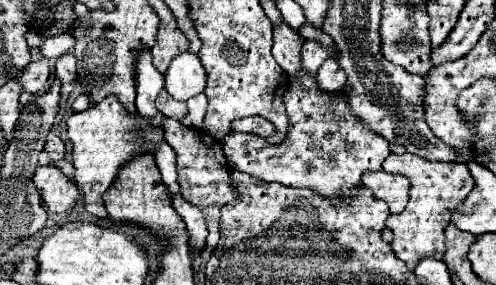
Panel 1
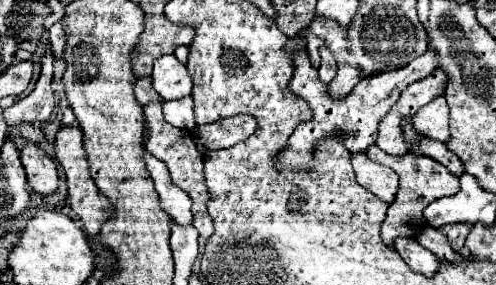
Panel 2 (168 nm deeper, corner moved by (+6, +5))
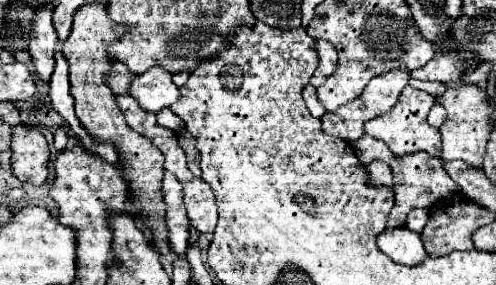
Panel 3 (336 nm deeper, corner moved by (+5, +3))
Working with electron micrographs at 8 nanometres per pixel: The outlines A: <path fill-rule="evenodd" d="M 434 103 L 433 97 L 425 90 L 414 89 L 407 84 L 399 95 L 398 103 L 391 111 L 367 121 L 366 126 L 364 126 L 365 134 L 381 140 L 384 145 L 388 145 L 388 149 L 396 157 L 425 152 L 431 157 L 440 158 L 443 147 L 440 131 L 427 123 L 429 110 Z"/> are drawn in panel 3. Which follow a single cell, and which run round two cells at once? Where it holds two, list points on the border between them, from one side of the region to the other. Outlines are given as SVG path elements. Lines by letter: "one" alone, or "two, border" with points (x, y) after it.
A: one

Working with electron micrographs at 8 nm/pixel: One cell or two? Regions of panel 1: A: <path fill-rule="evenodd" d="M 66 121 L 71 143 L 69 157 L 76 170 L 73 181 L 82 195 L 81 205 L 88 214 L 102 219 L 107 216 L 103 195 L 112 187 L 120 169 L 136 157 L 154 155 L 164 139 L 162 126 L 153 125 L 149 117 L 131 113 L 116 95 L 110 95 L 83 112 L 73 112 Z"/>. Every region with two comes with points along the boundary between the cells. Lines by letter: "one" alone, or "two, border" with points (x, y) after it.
A: one

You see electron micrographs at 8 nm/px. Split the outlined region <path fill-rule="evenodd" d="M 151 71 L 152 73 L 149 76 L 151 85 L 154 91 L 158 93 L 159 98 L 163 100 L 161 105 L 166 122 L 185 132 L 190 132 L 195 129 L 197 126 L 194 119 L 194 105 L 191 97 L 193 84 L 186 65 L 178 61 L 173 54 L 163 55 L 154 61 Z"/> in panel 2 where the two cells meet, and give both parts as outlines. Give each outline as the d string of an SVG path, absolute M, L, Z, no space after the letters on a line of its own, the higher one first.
M175 55L159 57L154 61L151 71L149 77L152 88L163 102L191 96L193 84L189 70L176 59Z
M191 96L182 97L182 99L176 99L175 101L161 102L161 105L164 119L173 127L185 132L190 132L197 127Z

